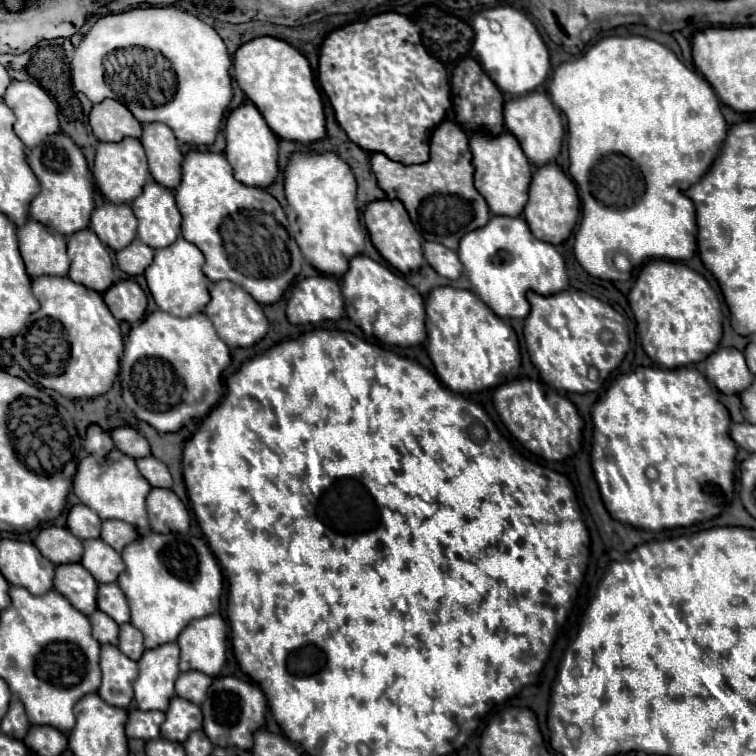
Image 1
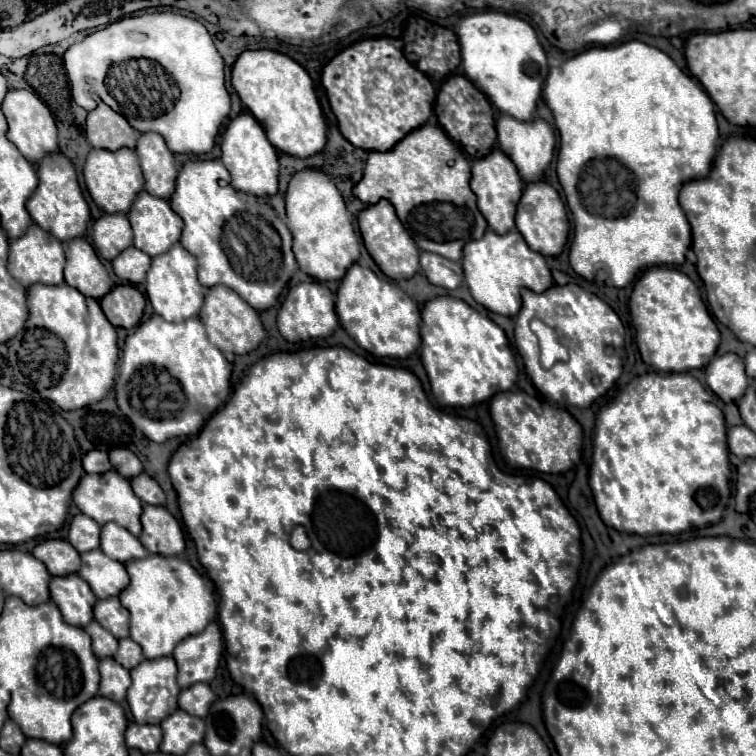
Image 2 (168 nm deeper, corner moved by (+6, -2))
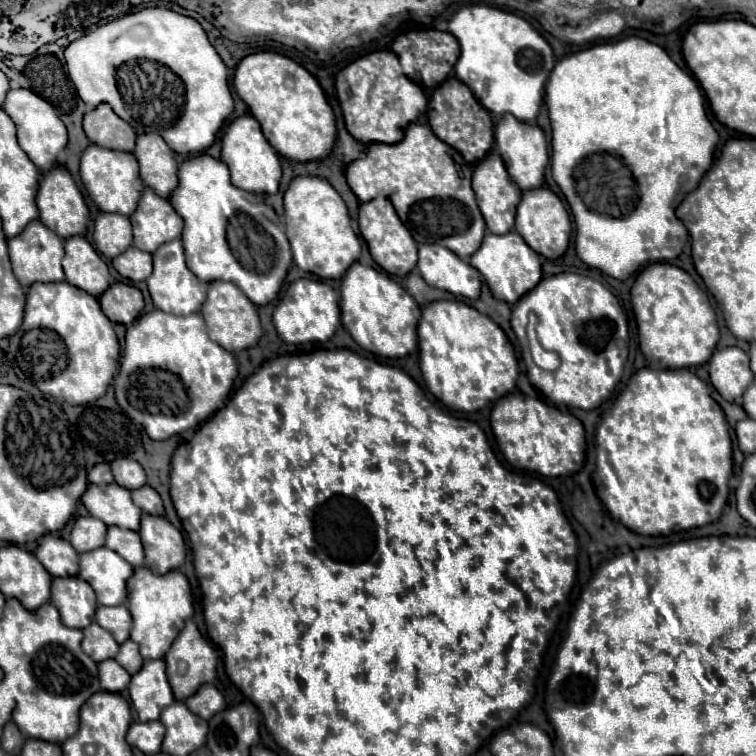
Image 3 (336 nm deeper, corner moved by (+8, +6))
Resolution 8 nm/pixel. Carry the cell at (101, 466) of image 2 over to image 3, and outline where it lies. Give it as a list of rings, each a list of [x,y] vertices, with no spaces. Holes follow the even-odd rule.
[[[95,463],[95,465],[89,469],[87,479],[89,479],[89,483],[105,485],[105,483],[111,483],[111,481],[113,481],[113,473],[111,473],[111,469],[109,469],[107,463]]]

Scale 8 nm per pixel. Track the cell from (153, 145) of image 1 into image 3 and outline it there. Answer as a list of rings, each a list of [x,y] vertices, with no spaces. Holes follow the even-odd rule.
[[[141,133],[133,155],[141,167],[141,179],[161,197],[169,197],[177,185],[177,161],[173,149],[157,133]]]

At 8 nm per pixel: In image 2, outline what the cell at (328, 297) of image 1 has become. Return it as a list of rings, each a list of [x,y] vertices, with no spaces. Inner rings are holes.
[[[299,283],[289,289],[281,311],[277,315],[277,329],[289,343],[301,343],[307,339],[319,339],[329,337],[339,325],[339,319],[335,315],[335,297],[333,293],[321,285],[321,283]]]

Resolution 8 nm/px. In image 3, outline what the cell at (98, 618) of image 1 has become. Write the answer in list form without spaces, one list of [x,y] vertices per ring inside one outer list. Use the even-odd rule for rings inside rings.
[[[91,623],[87,629],[83,629],[85,639],[83,639],[83,651],[95,661],[103,661],[107,657],[115,657],[119,651],[119,643],[113,639],[109,631],[105,631],[99,623]]]

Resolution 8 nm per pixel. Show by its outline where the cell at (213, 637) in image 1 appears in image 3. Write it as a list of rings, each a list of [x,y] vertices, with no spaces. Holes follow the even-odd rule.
[[[189,619],[185,629],[179,633],[179,637],[173,641],[171,649],[165,655],[169,683],[171,683],[177,699],[187,699],[191,693],[195,693],[199,689],[199,685],[213,681],[215,665],[217,665],[217,653],[219,653],[217,647],[199,631],[195,621]]]

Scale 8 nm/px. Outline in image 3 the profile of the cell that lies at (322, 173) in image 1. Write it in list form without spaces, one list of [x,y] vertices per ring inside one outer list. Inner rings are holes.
[[[295,177],[285,191],[285,225],[295,265],[321,279],[341,279],[359,259],[361,243],[351,227],[351,219],[341,195],[323,177]]]

